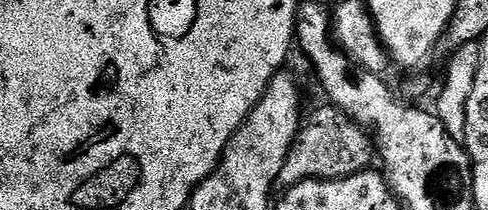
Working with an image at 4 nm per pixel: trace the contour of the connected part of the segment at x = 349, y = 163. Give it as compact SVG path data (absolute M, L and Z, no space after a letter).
M324 106L304 116L297 136L289 146L283 167L277 174L278 188L293 187L303 179L342 179L370 166L369 154L372 156L375 151L370 132L353 119L348 119L338 107Z

